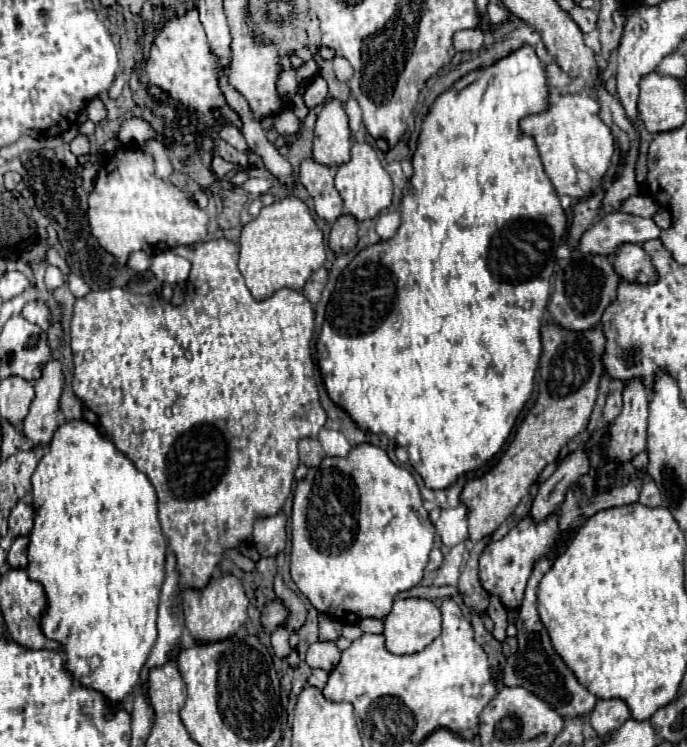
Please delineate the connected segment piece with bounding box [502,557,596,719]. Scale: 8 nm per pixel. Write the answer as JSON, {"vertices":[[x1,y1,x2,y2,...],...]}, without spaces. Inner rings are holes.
{"vertices":[[552,557,540,559,536,563,532,575,530,575,530,581,528,581,528,587,526,587,526,597,522,601,520,615,518,615,518,621,516,621,518,651,506,659,502,679,504,679,504,685,508,685,508,687,520,687,522,685,524,689,534,693,536,697,544,699,562,719,584,717,594,709,596,697,592,693,588,693,588,689,584,685,578,683,574,673,566,667,566,663,554,651,554,647,550,643,550,637,548,637,548,633,546,633,546,629,544,629,544,625,538,617,538,611,536,611,536,589,538,589,538,583,540,583,542,575,550,569,552,563,554,563]]}

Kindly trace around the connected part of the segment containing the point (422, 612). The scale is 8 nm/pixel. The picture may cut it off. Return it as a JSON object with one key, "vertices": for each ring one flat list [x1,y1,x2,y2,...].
{"vertices":[[398,599,384,617,386,649,394,655,422,651,440,635,440,611,426,599]]}

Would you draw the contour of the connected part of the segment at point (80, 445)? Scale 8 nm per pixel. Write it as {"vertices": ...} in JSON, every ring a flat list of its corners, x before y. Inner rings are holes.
{"vertices":[[70,421,64,423,62,427,56,429,52,441,50,441,50,451,44,455,38,463,38,469,34,471,32,477,32,503,36,511,34,519,34,529,30,533,30,545,28,545,28,577,44,587,46,593,46,611,42,613,40,619,40,629,42,633,60,643,66,663,64,669,72,675,74,681,78,681,82,687,90,687,94,691,100,691,108,701,110,701,110,713,106,715,108,719,114,717,114,713,120,709,122,701,126,695,134,691,140,679,140,671,146,665,146,659,158,639,158,629,156,629,156,611,158,611,158,599,160,599,160,589,164,583,164,559,166,559,166,539,160,529,158,521,158,507,156,507,156,491,148,477,140,473,128,457,124,457,120,451,116,451,114,443,102,435,94,425,86,421]]}

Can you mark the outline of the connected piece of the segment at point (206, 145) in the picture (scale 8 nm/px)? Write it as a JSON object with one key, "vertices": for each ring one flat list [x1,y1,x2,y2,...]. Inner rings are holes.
{"vertices":[[190,9,184,17,178,17,178,19,164,25,164,29,154,39,154,45,150,49,150,57,148,57,146,69,142,73,142,81,158,85,160,89,164,89,176,101,182,101,188,107,198,111,200,127,202,127,202,137,200,137,202,149,212,149,214,147,214,141,206,133,204,125,210,125,214,131,218,131,220,129,220,119,226,117,234,125,242,127,242,123,238,121,238,117,234,117,234,113,230,113,230,107,224,103,224,97,218,91,216,61,214,61,214,55,208,49,206,33,204,33,204,28,200,19,198,19,196,9],[212,107,218,107,220,111,212,111]]}

